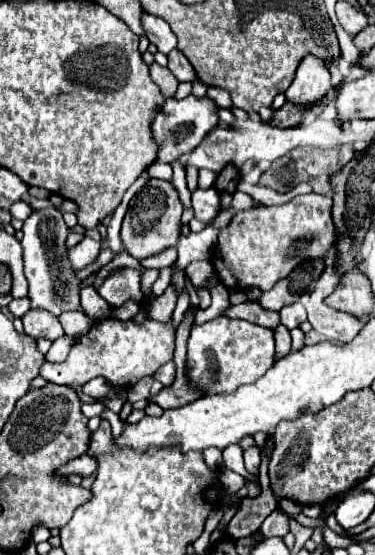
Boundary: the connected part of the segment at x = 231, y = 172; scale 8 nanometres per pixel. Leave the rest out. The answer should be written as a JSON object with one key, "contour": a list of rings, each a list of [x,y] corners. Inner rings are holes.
{"contour":[[[226,165],[226,167],[218,173],[218,179],[216,179],[216,185],[214,185],[214,187],[216,187],[218,191],[234,193],[234,191],[236,191],[236,183],[238,183],[236,177],[240,177],[238,167],[234,167],[234,165]]]}

